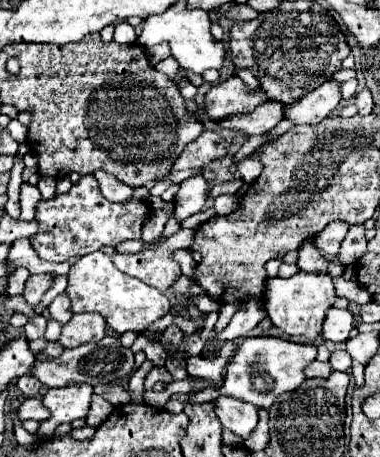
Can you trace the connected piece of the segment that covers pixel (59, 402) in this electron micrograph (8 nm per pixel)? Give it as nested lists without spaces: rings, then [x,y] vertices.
[[[69,383],[67,387],[49,389],[41,401],[53,413],[53,417],[49,421],[41,421],[37,437],[45,439],[47,435],[53,435],[59,423],[71,423],[75,419],[85,417],[89,411],[91,395],[93,395],[93,387],[87,383],[85,385]]]

